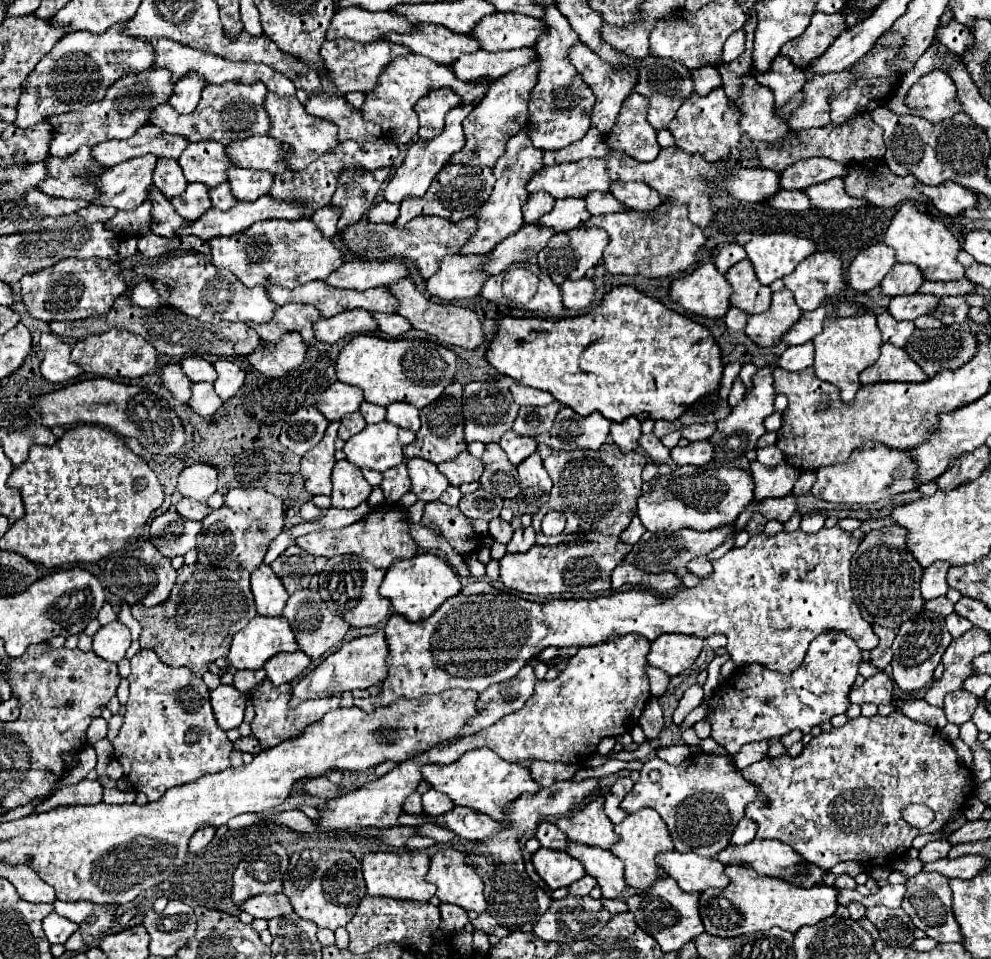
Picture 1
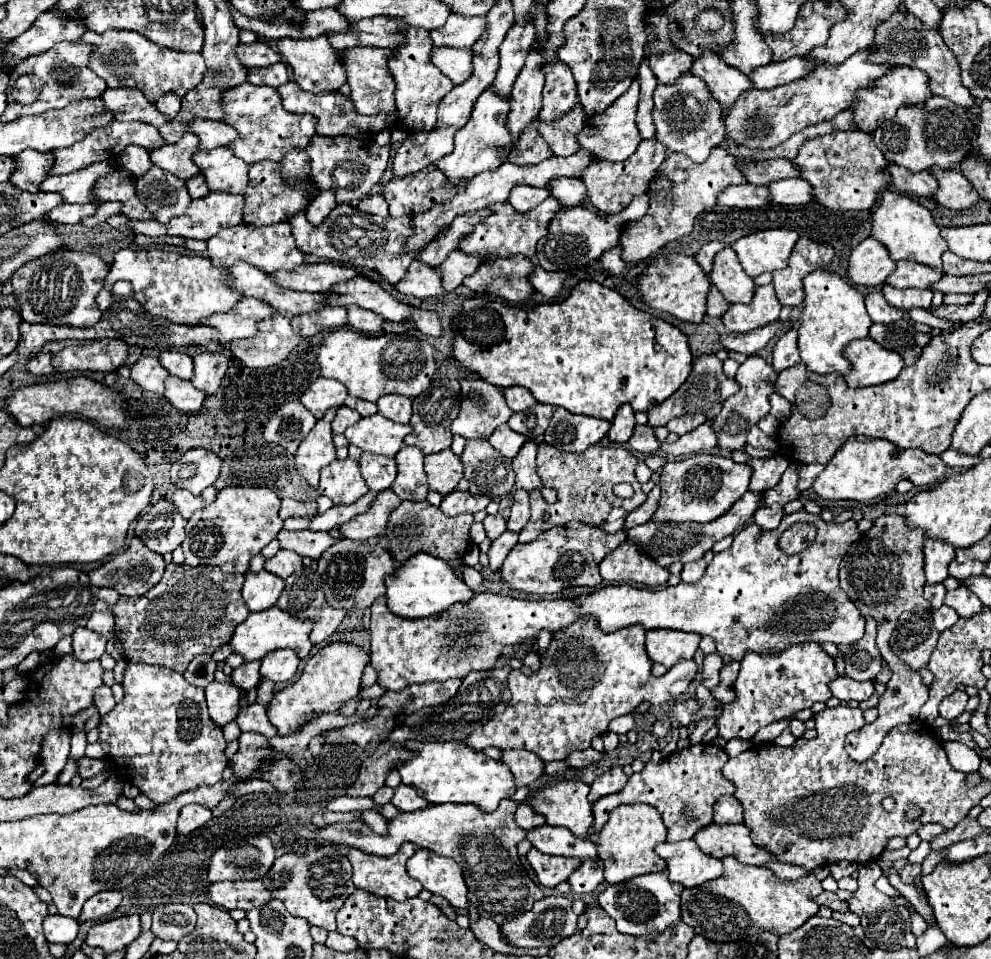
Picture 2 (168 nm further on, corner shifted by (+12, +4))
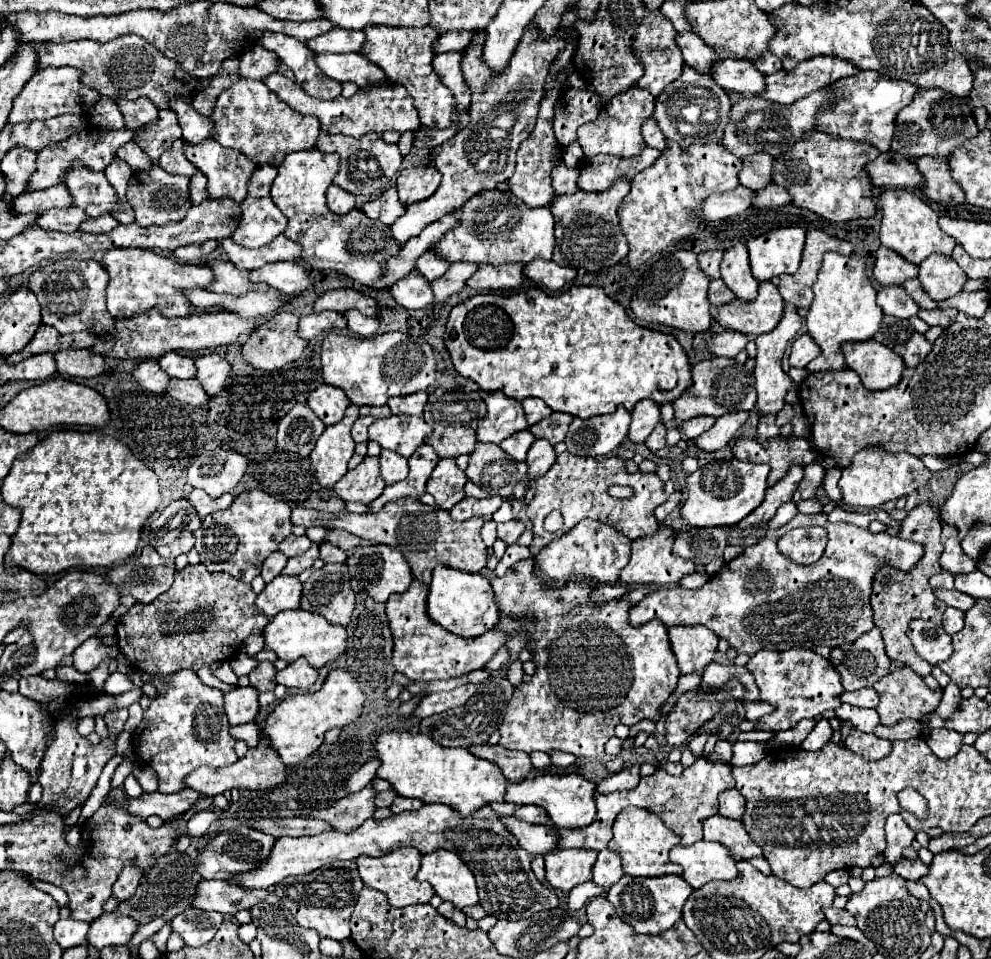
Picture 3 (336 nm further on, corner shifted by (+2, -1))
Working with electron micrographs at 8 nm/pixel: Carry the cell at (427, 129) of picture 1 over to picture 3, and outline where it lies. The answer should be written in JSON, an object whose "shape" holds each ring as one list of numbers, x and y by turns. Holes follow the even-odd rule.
{"shape":[[366,26,366,40,362,46,362,56,366,56,370,62,374,62,378,68,386,72,386,76,402,84,408,94,414,98,416,110,420,114,420,122,426,128,448,128,452,124,452,114,456,112,456,98,444,84,436,78,432,70,432,44,438,38,438,32,430,26,426,28,412,28,412,30,400,30,400,28,388,28,388,26]]}

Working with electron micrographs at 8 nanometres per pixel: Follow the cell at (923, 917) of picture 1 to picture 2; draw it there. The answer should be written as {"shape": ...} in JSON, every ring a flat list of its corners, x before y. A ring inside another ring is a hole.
{"shape":[[906,865,906,867,902,869,902,873,900,873,900,879,902,879,904,883,912,885,912,883,914,883,914,879,920,875,920,871,922,871,922,867,920,867,920,865]]}

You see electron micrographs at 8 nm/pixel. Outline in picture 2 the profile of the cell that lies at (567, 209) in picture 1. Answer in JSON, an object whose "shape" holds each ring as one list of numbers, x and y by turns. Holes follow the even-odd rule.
{"shape":[[546,197,538,207,534,207,528,213,518,213,512,209,508,203,494,203,490,205,492,215,486,217,482,223,474,227,474,231,462,239,460,249,470,255,480,255,482,261,494,261,500,257,514,257,514,255,524,255,524,257,534,257,536,253,536,243,540,237,546,235,548,223,554,219,554,213,562,209,562,203,556,197]]}

